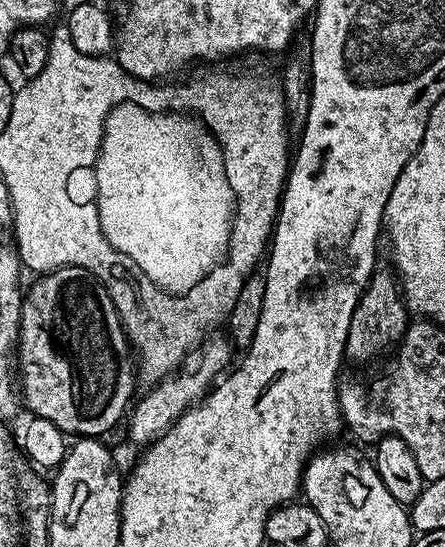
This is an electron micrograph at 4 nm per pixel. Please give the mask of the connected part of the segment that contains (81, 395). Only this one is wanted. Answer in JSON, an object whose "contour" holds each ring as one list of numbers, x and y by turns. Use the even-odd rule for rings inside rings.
{"contour":[[58,267,54,271,48,271,37,276,38,279,31,285,30,291,25,292,22,301,22,316,18,325,18,346,16,348,16,363,20,368,20,399,31,412,31,416,47,418,52,421,67,436,70,437,102,437,105,431,110,431,118,422,123,422,128,408,131,406,132,398,130,394,134,391,136,384,136,359,132,354,132,348,129,339,126,337,126,330,122,328,122,318,118,316,116,305,112,301,110,294,106,292,105,287,83,267]]}

